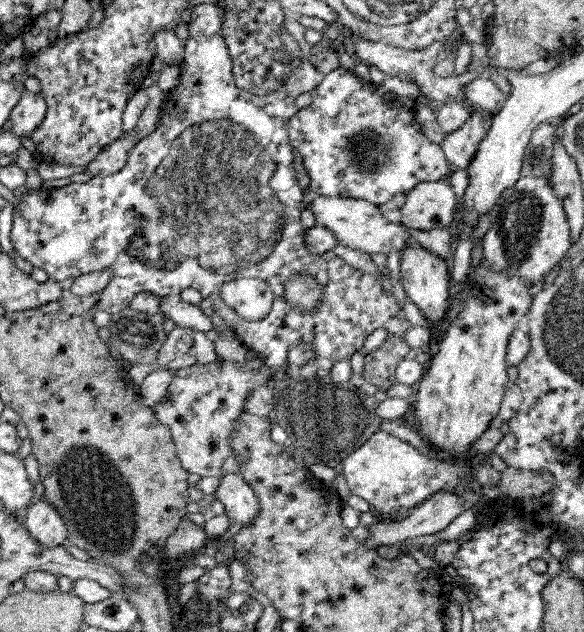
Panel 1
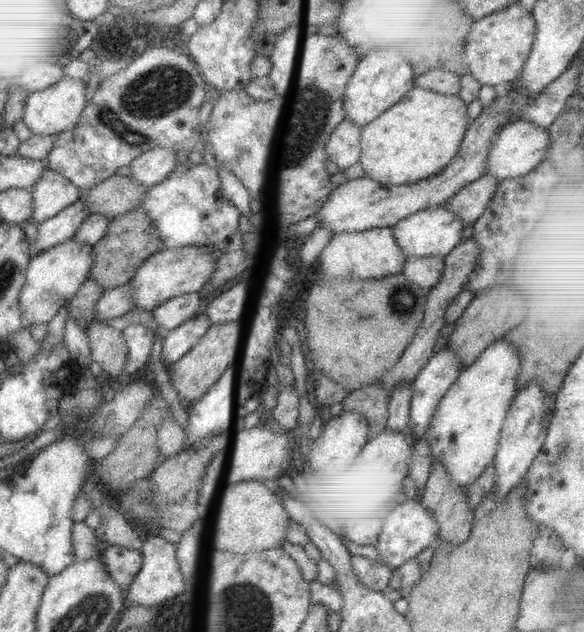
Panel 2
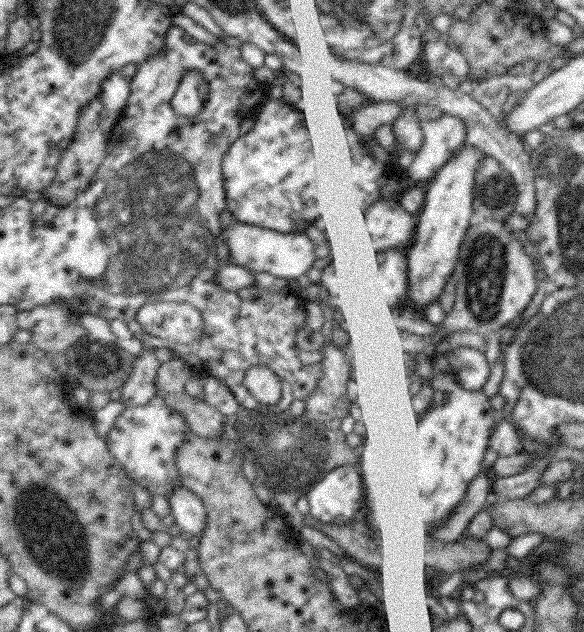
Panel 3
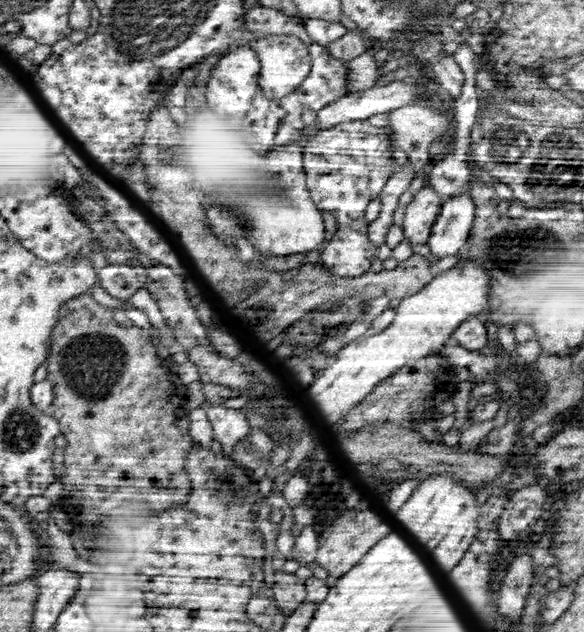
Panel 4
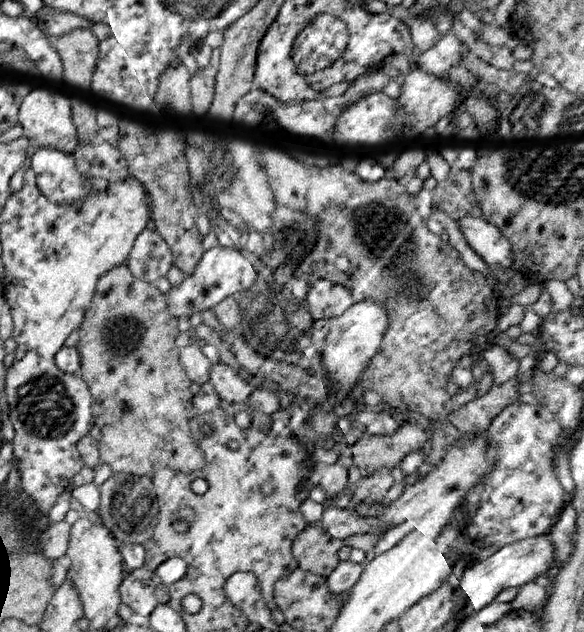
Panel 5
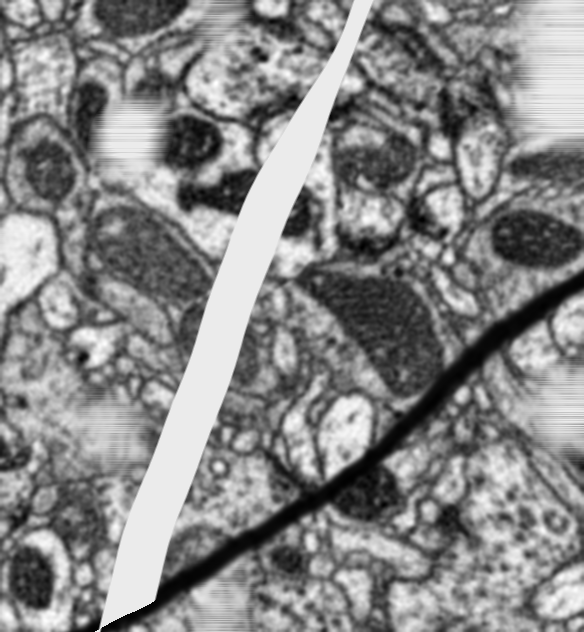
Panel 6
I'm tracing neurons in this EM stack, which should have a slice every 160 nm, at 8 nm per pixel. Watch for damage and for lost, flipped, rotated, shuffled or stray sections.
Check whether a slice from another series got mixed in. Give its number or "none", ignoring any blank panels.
2

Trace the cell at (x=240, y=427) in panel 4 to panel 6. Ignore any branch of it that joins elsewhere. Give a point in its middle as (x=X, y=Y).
(x=158, y=393)

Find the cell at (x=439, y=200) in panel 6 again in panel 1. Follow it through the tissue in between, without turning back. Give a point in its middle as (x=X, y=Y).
(x=430, y=206)

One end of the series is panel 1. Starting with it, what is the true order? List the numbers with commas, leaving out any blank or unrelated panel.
1, 3, 4, 5, 6

